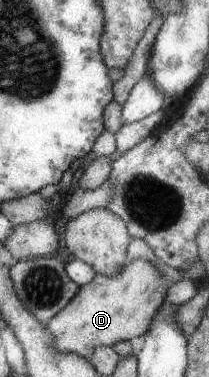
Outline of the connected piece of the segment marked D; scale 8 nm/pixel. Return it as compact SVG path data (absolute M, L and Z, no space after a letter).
M145 259L127 262L115 277L94 274L89 283L78 287L79 291L75 293L69 304L44 324L47 332L51 333L51 345L63 353L77 353L79 357L88 358L99 345L112 346L119 341L134 342L143 337L152 324L154 314L163 305L167 293L163 288L161 276L163 275L159 273L159 269L155 269L155 265L151 265L151 261Z

